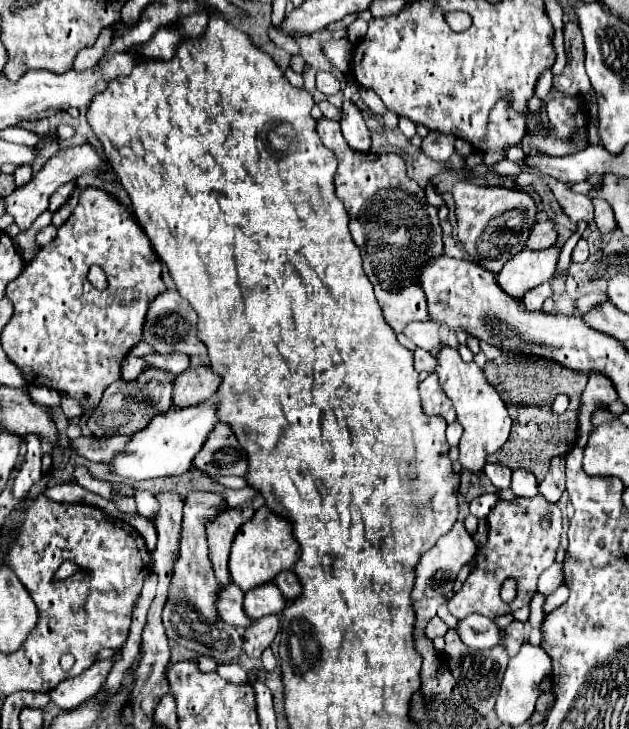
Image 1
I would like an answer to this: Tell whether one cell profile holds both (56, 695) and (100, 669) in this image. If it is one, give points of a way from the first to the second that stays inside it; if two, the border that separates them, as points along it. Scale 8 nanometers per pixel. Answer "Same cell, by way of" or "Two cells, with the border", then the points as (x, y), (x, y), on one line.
Same cell, by way of (60, 699)

